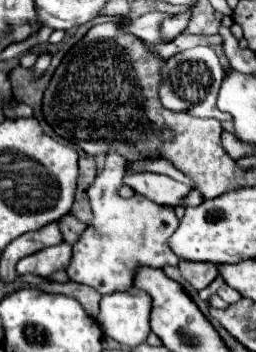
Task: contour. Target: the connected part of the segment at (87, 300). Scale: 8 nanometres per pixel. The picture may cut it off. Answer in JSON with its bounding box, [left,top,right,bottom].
[40,281,100,317]

